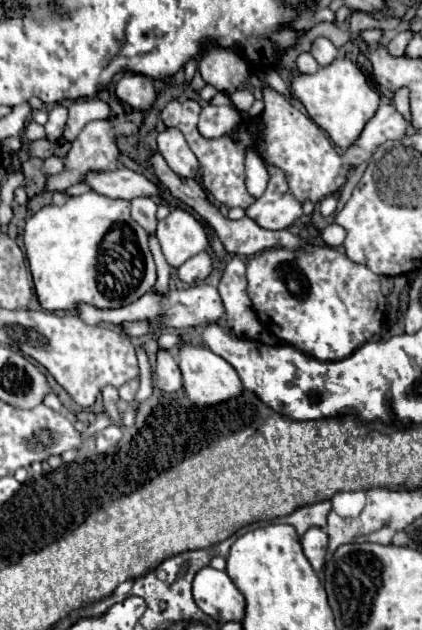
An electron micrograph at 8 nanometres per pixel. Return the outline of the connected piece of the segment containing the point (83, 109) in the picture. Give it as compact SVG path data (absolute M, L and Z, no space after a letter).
M81 98L69 106L69 118L65 124L63 138L73 142L81 128L93 120L105 120L111 116L111 106L99 98Z

